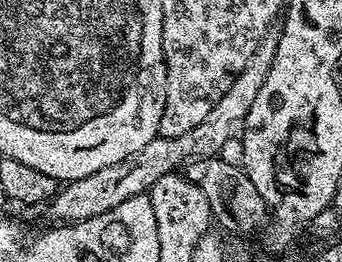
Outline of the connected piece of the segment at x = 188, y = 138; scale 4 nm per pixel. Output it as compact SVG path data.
M269 29L258 41L258 49L246 61L242 73L234 77L234 85L222 93L222 101L206 113L199 125L194 125L186 133L178 137L162 137L157 135L150 145L142 145L138 153L130 153L130 157L122 157L122 161L114 161L114 165L106 165L94 173L86 173L86 177L67 180L52 196L46 210L53 215L57 224L81 223L90 217L98 217L114 205L122 205L122 201L130 201L130 197L148 195L154 181L179 172L188 163L196 159L215 159L219 156L222 145L231 138L239 136L244 130L244 118L250 113L250 105L258 98L259 91L270 74L270 65L274 65L274 53L278 53L279 30Z

